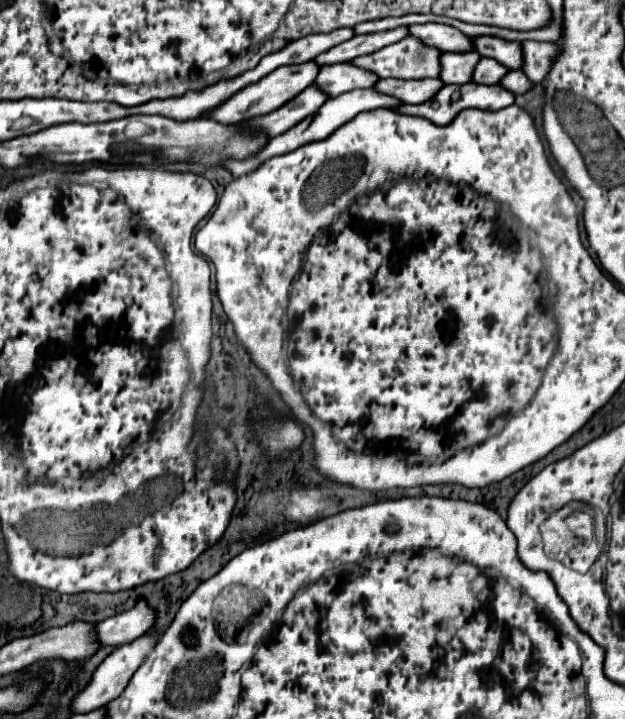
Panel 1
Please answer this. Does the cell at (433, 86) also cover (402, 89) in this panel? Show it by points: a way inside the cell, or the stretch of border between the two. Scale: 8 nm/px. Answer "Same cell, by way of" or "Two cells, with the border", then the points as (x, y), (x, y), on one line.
Same cell, by way of (419, 92)

